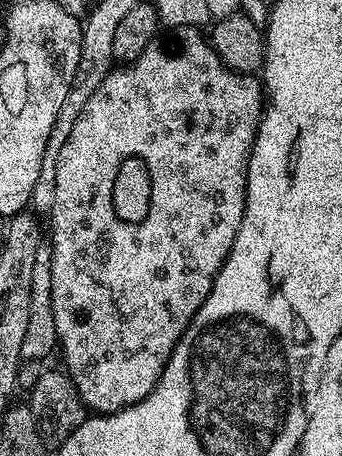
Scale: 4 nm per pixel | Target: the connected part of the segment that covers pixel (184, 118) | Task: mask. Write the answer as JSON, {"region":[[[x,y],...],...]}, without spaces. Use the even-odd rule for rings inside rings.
{"region":[[[192,27],[177,29],[171,35],[169,41],[161,40],[154,43],[146,51],[142,51],[142,55],[138,55],[138,59],[131,63],[121,64],[119,67],[113,68],[112,72],[106,75],[106,79],[102,79],[98,91],[94,91],[94,95],[90,95],[90,103],[86,103],[86,107],[82,107],[82,115],[78,115],[78,123],[74,123],[74,128],[70,130],[70,135],[66,138],[66,144],[63,145],[62,151],[58,154],[58,167],[54,171],[54,203],[52,204],[52,212],[50,220],[52,220],[52,238],[50,244],[52,247],[52,258],[50,259],[50,299],[54,307],[54,327],[58,338],[58,353],[64,356],[66,372],[68,378],[74,383],[74,387],[78,391],[78,395],[85,403],[85,406],[93,414],[117,413],[126,407],[130,407],[134,403],[138,403],[142,399],[146,399],[146,395],[150,395],[150,391],[154,391],[156,384],[160,382],[160,376],[164,374],[166,363],[170,359],[170,355],[174,351],[174,347],[180,341],[180,336],[186,331],[186,327],[192,321],[192,316],[198,311],[198,307],[202,307],[202,303],[208,298],[208,292],[212,290],[212,280],[216,278],[216,273],[222,267],[222,263],[228,258],[230,247],[234,243],[234,235],[238,235],[238,227],[242,223],[242,215],[246,207],[246,183],[248,182],[248,160],[252,154],[254,147],[254,139],[260,132],[260,121],[264,118],[266,108],[266,94],[263,84],[253,74],[236,73],[233,69],[227,69],[222,63],[222,59],[218,59],[218,55],[212,49],[211,40],[207,36],[204,37],[203,32],[197,31]]]}

